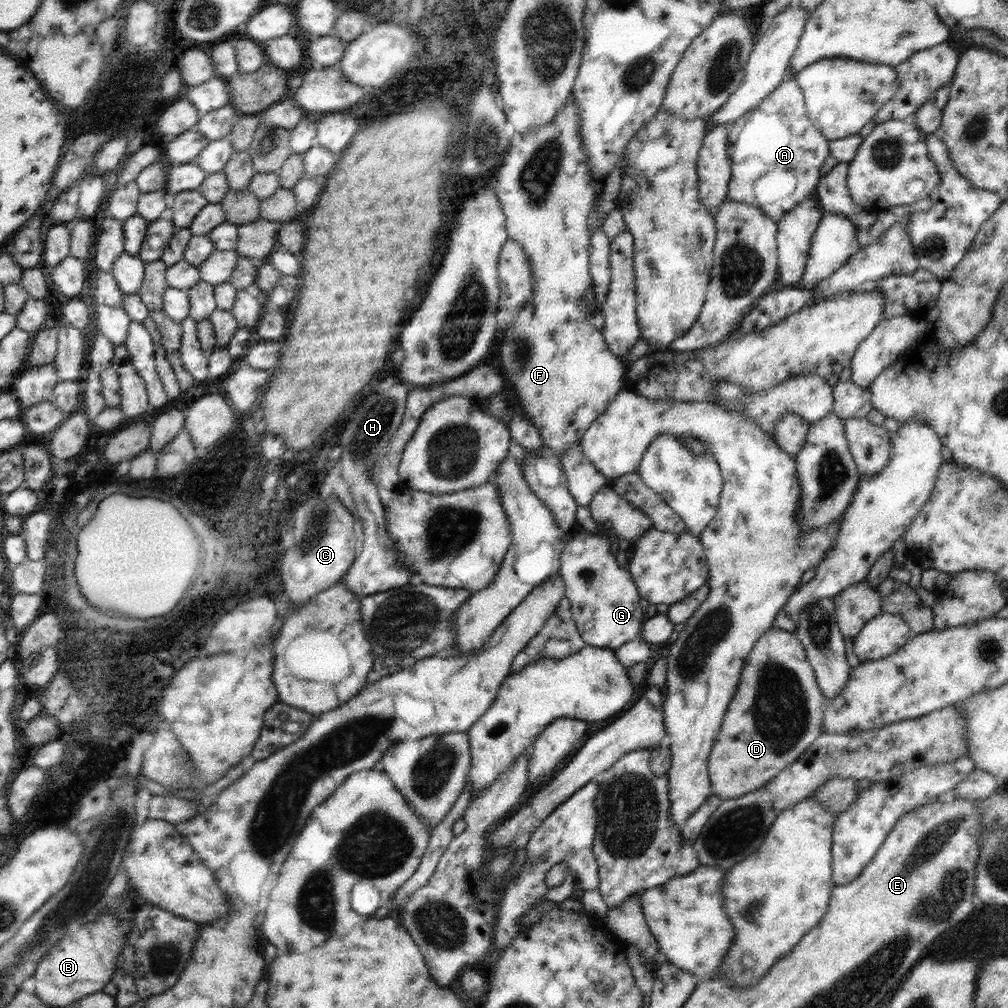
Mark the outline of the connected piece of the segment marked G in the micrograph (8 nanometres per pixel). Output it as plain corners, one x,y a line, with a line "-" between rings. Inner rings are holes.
584,528
571,538
563,545
558,574
565,585
572,620
586,645
611,650
621,647
640,636
642,625
648,619
647,604
640,598
622,560
625,544
618,538
610,543
606,537

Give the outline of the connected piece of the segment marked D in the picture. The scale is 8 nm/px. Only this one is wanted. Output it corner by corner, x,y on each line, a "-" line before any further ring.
771,627
768,629
756,641
754,648
752,648
750,654
746,657
738,689
736,689
736,692
728,705
724,720
721,724
720,732
714,741
714,746
711,748
711,753
708,757
708,774
711,782
711,794
717,796
722,802
732,798
738,798
743,794
758,790
771,778
774,778
777,773
790,766
810,746
810,744
812,744
814,740
824,732
823,714
825,707
826,698
818,687
813,668
810,666
809,660
805,655
804,647
800,640
798,640
796,633
788,632
787,630
777,627

